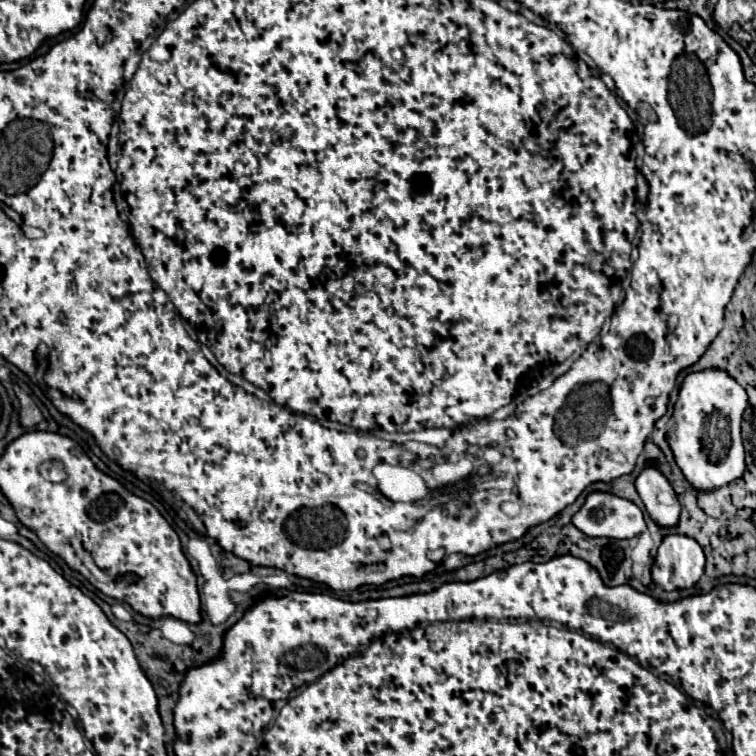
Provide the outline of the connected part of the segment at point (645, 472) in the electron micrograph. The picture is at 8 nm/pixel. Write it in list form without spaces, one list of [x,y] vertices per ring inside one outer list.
[[[648,461],[646,467],[636,477],[636,491],[650,513],[650,517],[662,527],[674,527],[680,515],[680,503],[676,493],[664,473],[654,461]]]

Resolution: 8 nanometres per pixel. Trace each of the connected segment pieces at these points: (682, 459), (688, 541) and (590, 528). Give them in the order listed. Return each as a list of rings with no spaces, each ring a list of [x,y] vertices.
[[[702,369],[684,377],[666,437],[678,467],[696,489],[718,489],[742,477],[746,465],[740,421],[746,407],[746,391],[724,369]]]
[[[666,535],[652,565],[652,579],[666,591],[688,589],[704,573],[704,553],[696,539],[686,535]]]
[[[592,491],[572,523],[588,537],[630,539],[646,529],[638,505],[608,491]]]

